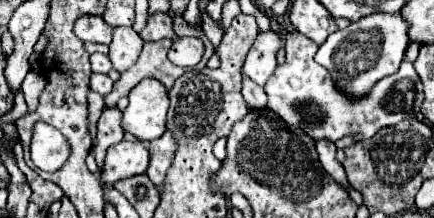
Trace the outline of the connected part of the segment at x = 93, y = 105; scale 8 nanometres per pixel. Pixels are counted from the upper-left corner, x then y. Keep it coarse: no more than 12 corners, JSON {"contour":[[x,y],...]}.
{"contour":[[88,88],[90,134],[94,138],[96,122],[104,108],[104,98]]}

